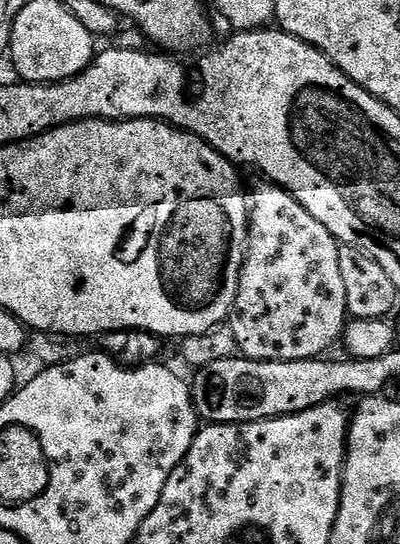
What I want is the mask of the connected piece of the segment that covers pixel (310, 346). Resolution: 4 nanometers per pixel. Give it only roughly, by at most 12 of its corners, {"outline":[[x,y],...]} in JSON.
{"outline":[[266,180],[229,325],[255,362],[326,355],[341,243]]}

